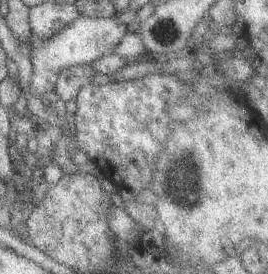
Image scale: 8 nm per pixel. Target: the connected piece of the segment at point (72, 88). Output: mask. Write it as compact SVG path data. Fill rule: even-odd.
M76 64L61 69L55 77L53 92L64 102L68 103L75 99L81 87L90 84L90 78L95 70L90 64Z

